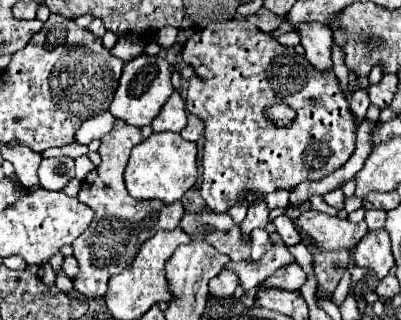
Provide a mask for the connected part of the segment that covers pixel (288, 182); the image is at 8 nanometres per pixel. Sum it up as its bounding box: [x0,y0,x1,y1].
[182,19,356,213]

